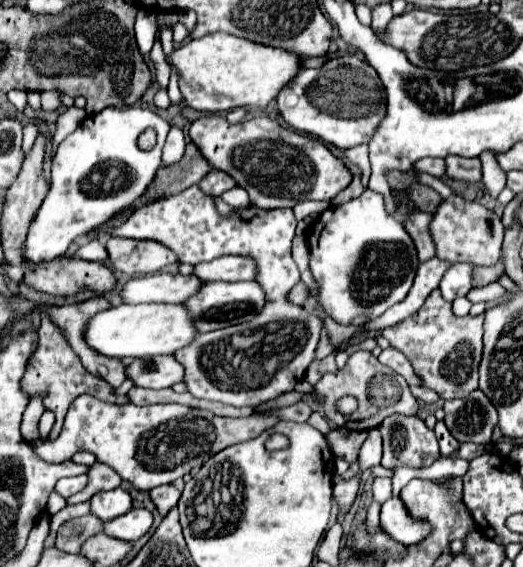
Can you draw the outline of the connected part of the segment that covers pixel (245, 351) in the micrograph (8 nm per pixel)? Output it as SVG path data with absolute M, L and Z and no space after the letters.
M190 186L178 196L138 208L134 216L110 232L112 236L120 238L160 242L162 246L170 248L180 262L192 266L228 254L248 256L256 262L258 272L254 280L264 290L262 312L246 324L198 334L192 344L174 352L174 358L184 366L182 382L188 386L188 392L194 398L230 406L260 406L286 392L292 392L302 374L306 374L320 338L320 318L286 300L286 292L300 282L300 272L290 254L294 230L296 218L290 208L262 210L246 206L236 208L230 216L220 216L214 200L198 186Z

